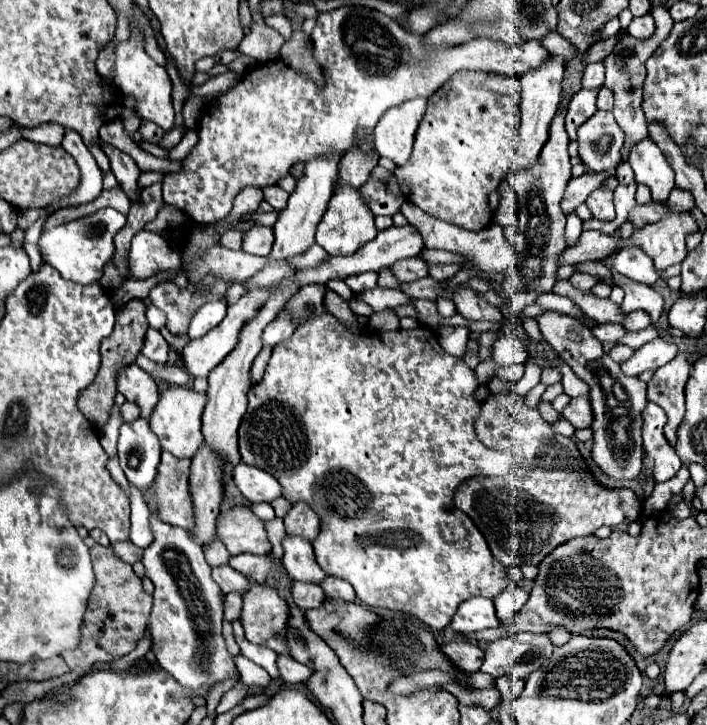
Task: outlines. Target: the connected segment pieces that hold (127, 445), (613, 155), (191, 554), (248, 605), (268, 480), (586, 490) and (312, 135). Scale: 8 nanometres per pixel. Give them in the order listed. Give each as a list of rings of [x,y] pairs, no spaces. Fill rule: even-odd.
[[[144,419],[124,423],[120,428],[117,451],[120,455],[120,467],[126,473],[128,481],[140,489],[148,507],[154,507],[156,501],[152,483],[158,475],[162,449],[158,437],[150,431],[149,423]]]
[[[596,111],[578,127],[578,153],[592,171],[616,169],[622,163],[624,133],[610,111]]]
[[[150,509],[150,529],[154,541],[144,549],[142,563],[146,567],[146,577],[154,583],[154,607],[148,619],[148,629],[152,633],[152,651],[156,653],[156,661],[162,669],[166,669],[178,683],[184,687],[200,689],[202,685],[214,685],[234,671],[234,659],[226,651],[226,643],[222,639],[222,599],[220,587],[210,579],[210,565],[204,559],[202,547],[192,539],[192,535],[180,527],[164,523],[156,509]]]
[[[250,581],[250,589],[242,599],[244,607],[240,619],[248,641],[260,645],[266,635],[282,635],[282,631],[286,631],[290,607],[276,589]]]
[[[238,463],[232,471],[234,483],[240,489],[240,493],[250,501],[250,503],[262,503],[262,501],[272,501],[282,495],[282,487],[278,479],[254,465]]]
[[[512,393],[506,395],[490,395],[482,403],[480,417],[476,421],[476,433],[478,439],[496,451],[510,451],[516,459],[516,467],[510,469],[504,477],[474,477],[464,481],[454,495],[456,507],[464,511],[474,525],[480,529],[480,533],[486,537],[488,547],[492,555],[504,565],[540,565],[540,561],[552,553],[560,543],[572,539],[572,537],[584,537],[592,535],[602,525],[620,525],[620,523],[632,523],[640,517],[642,505],[632,489],[608,489],[600,485],[592,471],[588,469],[582,453],[578,451],[578,445],[570,437],[554,435],[550,423],[546,423],[538,409],[530,409],[524,405],[524,397]]]
[[[340,7],[320,13],[312,31],[312,43],[316,61],[324,65],[326,87],[318,87],[314,81],[306,79],[302,73],[296,73],[292,67],[286,67],[282,61],[265,63],[251,70],[236,87],[216,97],[214,105],[208,109],[208,121],[198,129],[198,145],[184,159],[182,171],[164,175],[162,187],[166,203],[190,213],[190,217],[198,223],[218,223],[230,215],[236,193],[246,185],[268,187],[288,175],[290,167],[298,161],[306,163],[332,151],[346,153],[352,145],[360,145],[364,139],[370,139],[384,111],[414,97],[430,97],[462,69],[522,77],[524,73],[542,67],[552,57],[540,41],[526,41],[522,45],[510,47],[494,39],[472,39],[464,45],[434,49],[426,51],[424,55],[422,35],[410,35],[410,31],[402,31],[398,21],[368,7]],[[264,69],[268,75],[260,75]]]

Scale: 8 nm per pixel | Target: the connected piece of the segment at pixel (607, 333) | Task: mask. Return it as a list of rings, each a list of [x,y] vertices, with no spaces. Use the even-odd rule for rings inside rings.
[[[604,323],[604,325],[598,325],[592,329],[592,333],[602,341],[602,343],[618,343],[626,333],[628,329],[624,325],[618,325],[618,323]]]

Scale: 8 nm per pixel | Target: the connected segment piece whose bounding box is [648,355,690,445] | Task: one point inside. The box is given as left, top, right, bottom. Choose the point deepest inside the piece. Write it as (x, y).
(666, 388)

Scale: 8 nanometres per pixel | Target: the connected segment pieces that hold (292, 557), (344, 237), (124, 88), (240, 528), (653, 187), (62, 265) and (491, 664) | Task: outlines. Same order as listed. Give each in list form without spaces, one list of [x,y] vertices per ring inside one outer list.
[[[286,535],[282,539],[282,547],[284,547],[282,563],[294,581],[320,583],[326,577],[326,573],[318,567],[316,559],[314,559],[314,551],[312,551],[312,545],[308,539],[296,537],[296,535]]]
[[[340,185],[330,203],[328,209],[318,225],[316,231],[316,243],[328,253],[328,255],[352,255],[354,251],[358,251],[364,243],[368,243],[370,239],[374,239],[378,233],[376,225],[374,225],[374,213],[368,209],[364,197],[360,195],[360,191],[356,187],[350,185]]]
[[[130,37],[126,41],[110,41],[102,49],[112,47],[114,51],[114,85],[124,93],[130,95],[134,103],[134,111],[148,121],[154,121],[164,131],[172,129],[174,123],[174,109],[172,109],[172,83],[164,67],[156,65],[156,61],[144,51],[144,41],[138,37]]]
[[[238,505],[228,513],[220,513],[216,533],[230,555],[268,555],[272,551],[266,523],[258,519],[250,507],[244,505]]]
[[[650,135],[630,147],[628,163],[634,169],[636,181],[650,187],[652,199],[666,203],[674,187],[674,171]]]
[[[98,209],[92,215],[86,215],[82,219],[56,225],[40,235],[38,249],[44,259],[44,263],[52,265],[64,279],[76,281],[80,285],[90,285],[98,281],[104,273],[104,265],[114,255],[114,237],[116,233],[126,225],[126,215],[118,213],[116,209]]]
[[[518,633],[508,639],[490,641],[486,645],[486,657],[480,667],[482,673],[496,677],[512,675],[526,677],[540,667],[554,651],[554,645],[546,635]]]

